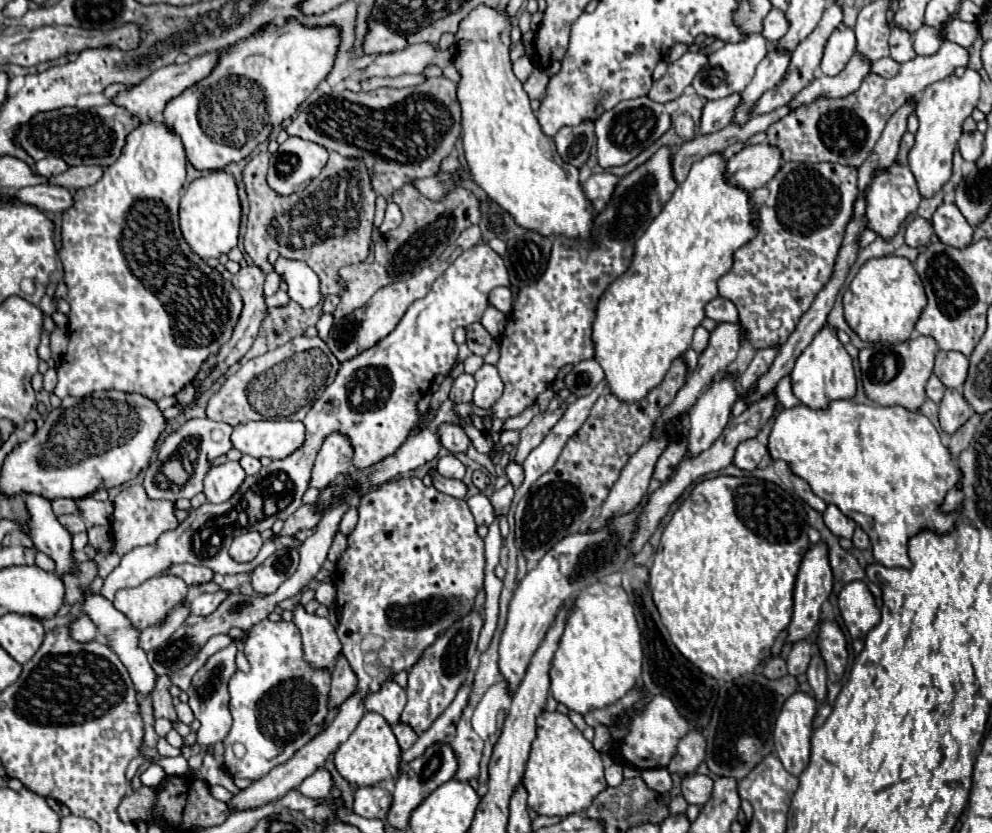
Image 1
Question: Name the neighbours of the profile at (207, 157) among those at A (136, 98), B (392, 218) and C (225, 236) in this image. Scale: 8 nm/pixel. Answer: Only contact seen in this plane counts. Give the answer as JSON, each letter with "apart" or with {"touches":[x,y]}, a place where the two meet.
{"A":{"touches":[191,85]},"B":"apart","C":{"touches":[215,170]}}

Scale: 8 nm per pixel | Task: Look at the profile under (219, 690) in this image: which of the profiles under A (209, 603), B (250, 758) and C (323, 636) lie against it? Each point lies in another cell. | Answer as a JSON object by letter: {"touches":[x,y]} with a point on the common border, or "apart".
{"A":"apart","B":{"touches":[228,705]},"C":"apart"}

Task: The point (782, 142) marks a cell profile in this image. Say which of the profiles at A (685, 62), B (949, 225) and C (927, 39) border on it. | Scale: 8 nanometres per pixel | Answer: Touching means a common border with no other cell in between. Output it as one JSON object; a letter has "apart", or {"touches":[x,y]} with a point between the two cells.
{"A":"apart","B":"apart","C":{"touches":[933,53]}}

